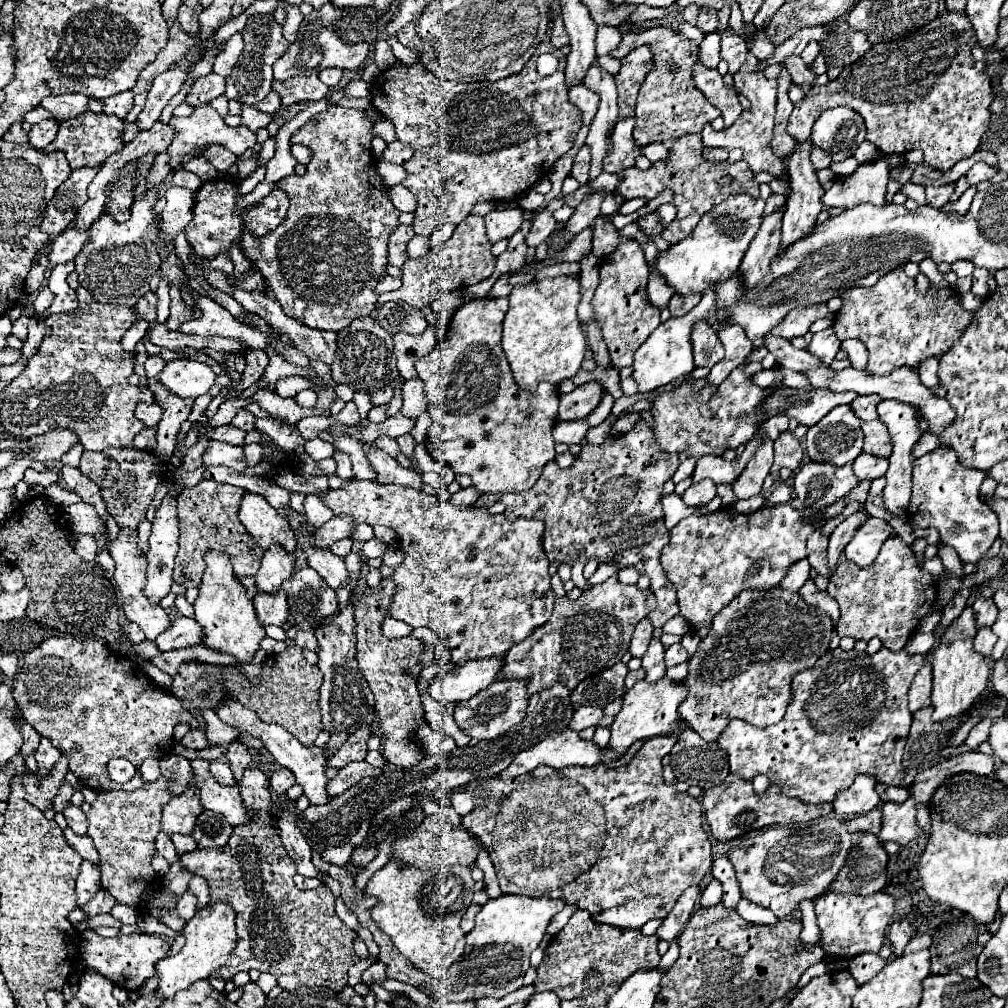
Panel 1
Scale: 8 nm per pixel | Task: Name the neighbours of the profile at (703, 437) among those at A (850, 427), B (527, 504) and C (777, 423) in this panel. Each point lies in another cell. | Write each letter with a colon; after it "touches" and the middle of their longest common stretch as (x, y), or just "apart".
A: touches (828, 413)
B: touches (660, 445)
C: touches (772, 417)

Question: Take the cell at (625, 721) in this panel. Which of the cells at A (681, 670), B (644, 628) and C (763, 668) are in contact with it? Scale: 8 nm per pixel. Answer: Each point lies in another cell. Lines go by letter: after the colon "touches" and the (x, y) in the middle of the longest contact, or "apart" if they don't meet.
A: touches (673, 680)
B: apart
C: touches (681, 702)

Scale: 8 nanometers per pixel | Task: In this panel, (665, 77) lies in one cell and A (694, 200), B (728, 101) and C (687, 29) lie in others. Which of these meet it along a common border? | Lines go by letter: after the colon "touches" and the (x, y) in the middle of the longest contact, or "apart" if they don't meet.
A: touches (684, 135)
B: touches (702, 91)
C: touches (686, 38)

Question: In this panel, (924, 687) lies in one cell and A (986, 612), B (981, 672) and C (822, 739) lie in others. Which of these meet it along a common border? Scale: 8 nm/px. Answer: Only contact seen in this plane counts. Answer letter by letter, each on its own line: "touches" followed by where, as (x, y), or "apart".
A: apart
B: touches (931, 682)
C: touches (911, 684)

